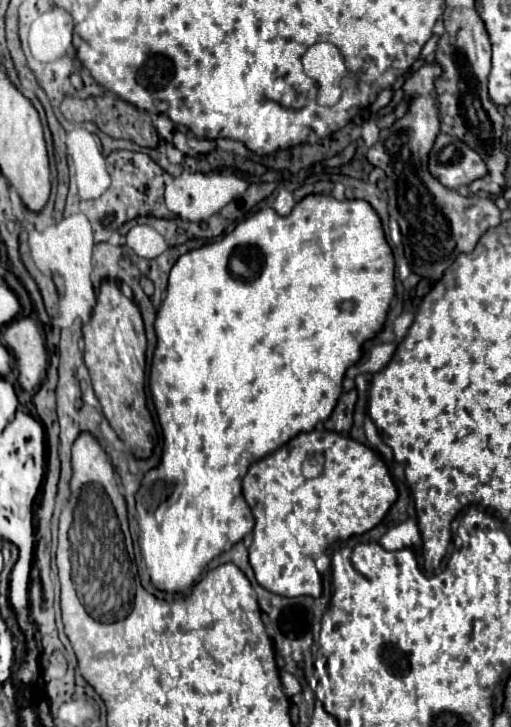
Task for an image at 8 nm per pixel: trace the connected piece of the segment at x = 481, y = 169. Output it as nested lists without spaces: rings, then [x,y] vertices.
[[[440,133],[430,151],[430,173],[448,189],[466,187],[488,175],[482,157],[462,139]]]

